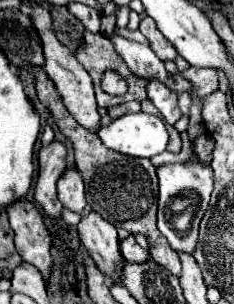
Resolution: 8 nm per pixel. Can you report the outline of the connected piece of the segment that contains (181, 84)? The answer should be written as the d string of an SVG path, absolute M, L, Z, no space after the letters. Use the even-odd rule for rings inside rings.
M112 35L114 39L114 47L120 53L120 57L126 61L126 65L130 67L130 71L136 77L142 79L162 79L164 83L168 83L168 87L172 87L176 93L180 91L188 91L190 93L190 85L186 79L182 77L172 77L168 75L164 63L156 57L156 53L144 45L144 43L136 43L136 41L128 41L120 35Z

